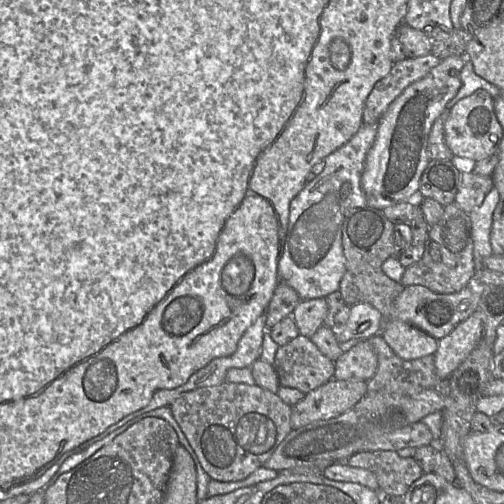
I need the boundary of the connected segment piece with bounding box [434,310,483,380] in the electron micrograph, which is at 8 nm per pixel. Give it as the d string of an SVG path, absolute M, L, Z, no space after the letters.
M476 310L447 336L438 340L434 354L436 374L446 380L474 349L483 336L482 313Z

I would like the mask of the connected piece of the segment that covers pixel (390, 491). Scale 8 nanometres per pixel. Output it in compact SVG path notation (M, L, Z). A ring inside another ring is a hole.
M361 451L346 463L373 472L380 487L379 492L397 497L403 497L423 474L413 458L402 458L395 451Z

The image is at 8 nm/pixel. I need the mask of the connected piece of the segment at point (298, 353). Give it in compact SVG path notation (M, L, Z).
M299 334L284 346L279 346L274 360L274 369L280 386L295 388L307 394L334 378L335 362L325 356L310 338Z

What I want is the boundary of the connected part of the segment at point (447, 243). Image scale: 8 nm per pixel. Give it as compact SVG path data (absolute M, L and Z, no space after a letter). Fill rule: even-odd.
M455 202L443 206L443 214L428 230L428 239L424 243L425 250L422 258L405 268L401 283L424 286L436 293L455 293L469 284L475 274L473 258L472 223L469 213L462 210ZM437 248L441 253L441 260L435 262L430 255L430 249Z

